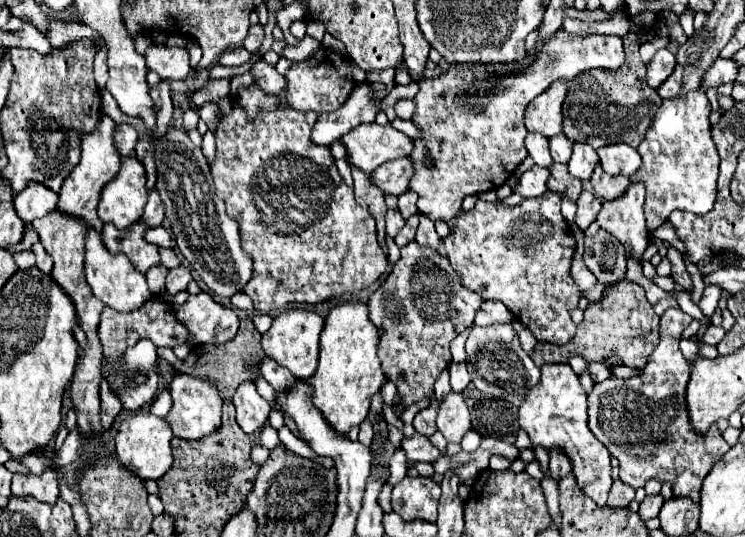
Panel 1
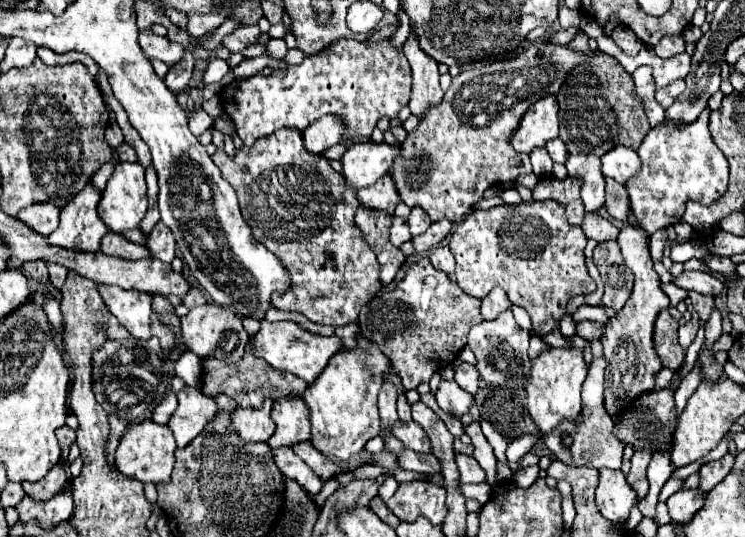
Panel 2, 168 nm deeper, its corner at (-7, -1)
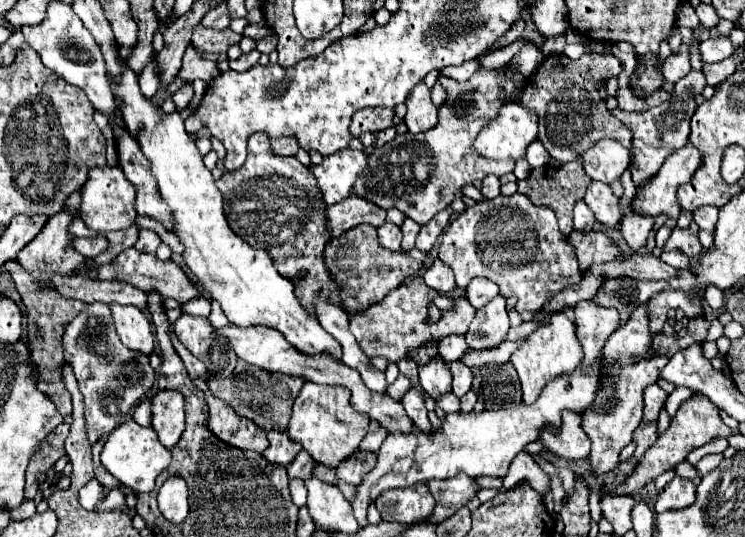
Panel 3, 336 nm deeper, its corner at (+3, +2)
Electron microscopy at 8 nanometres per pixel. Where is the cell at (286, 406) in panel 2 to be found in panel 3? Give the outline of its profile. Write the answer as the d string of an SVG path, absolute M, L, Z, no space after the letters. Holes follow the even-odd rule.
M268 431L268 441L270 441L270 447L264 451L264 457L280 465L290 465L296 453L302 449L300 443L290 439L288 431Z

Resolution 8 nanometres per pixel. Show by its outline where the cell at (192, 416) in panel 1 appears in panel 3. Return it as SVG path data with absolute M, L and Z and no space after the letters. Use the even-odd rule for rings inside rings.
M158 391L152 399L152 427L164 447L172 449L184 431L184 397L180 391Z

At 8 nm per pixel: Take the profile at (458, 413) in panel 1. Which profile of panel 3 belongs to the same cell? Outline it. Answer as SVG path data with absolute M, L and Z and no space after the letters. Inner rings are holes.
M430 359L426 365L420 365L420 385L432 399L440 399L450 393L452 375L444 363Z

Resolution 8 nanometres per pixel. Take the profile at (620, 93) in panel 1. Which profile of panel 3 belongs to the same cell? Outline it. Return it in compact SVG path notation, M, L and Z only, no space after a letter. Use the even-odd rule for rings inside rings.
M584 53L580 59L570 59L566 55L548 55L534 71L524 87L520 103L538 113L538 139L554 159L560 163L574 161L596 141L606 137L616 139L626 149L632 147L632 131L628 131L628 127L608 111L598 89L598 83L604 83L610 77L618 77L620 73L622 63L612 53Z

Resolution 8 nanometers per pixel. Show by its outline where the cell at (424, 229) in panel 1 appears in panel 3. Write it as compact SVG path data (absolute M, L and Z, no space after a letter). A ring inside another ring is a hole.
M436 259L436 261L426 269L424 281L426 281L428 287L436 289L436 291L442 293L442 295L448 295L448 293L456 287L452 269L450 269L444 261L440 261L440 259Z

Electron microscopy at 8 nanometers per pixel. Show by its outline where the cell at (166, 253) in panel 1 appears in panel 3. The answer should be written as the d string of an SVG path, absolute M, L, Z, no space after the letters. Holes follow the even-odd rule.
M142 229L140 231L140 237L138 237L138 241L136 241L136 249L138 251L144 251L144 253L156 253L156 249L160 247L160 243L162 243L162 239L154 233L154 231L150 231L150 229Z

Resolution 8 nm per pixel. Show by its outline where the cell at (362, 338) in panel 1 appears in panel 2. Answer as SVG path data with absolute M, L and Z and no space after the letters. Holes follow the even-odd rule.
M358 336L358 348L338 352L330 360L326 370L306 388L304 400L310 410L310 424L312 424L312 440L310 442L318 452L322 452L326 456L334 456L338 460L348 460L352 454L358 454L370 438L380 434L380 416L378 416L376 396L384 382L382 380L384 372L392 372L390 360L378 350L378 346L366 342L366 338Z

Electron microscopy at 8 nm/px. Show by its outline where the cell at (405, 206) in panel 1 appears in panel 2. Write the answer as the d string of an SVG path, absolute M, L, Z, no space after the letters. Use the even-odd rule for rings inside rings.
M412 208L412 214L408 218L408 224L410 224L412 236L418 236L418 234L424 234L430 228L432 222L430 222L428 214L422 208Z

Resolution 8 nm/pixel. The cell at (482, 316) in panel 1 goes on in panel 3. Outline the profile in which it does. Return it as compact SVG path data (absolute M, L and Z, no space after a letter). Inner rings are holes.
M484 277L472 279L470 285L468 285L468 289L466 289L466 297L468 297L468 301L470 301L470 305L472 305L474 309L484 307L484 305L486 305L488 301L492 301L496 295L498 295L496 283L492 283L492 281L484 279Z

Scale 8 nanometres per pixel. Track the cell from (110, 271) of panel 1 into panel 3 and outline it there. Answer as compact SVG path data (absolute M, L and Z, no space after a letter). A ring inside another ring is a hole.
M110 305L114 329L122 343L132 349L150 355L154 349L154 335L150 329L150 321L144 311L132 305Z

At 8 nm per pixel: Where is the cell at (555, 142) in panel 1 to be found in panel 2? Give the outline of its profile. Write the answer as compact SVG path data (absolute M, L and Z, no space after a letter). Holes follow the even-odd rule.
M554 138L554 140L546 142L544 148L546 148L546 152L550 154L550 158L552 158L554 162L560 162L560 164L566 162L568 154L566 154L566 146L562 146L562 140L560 140L560 138Z

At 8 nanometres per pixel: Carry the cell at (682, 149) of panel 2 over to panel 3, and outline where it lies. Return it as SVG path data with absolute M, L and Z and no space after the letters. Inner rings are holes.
M686 143L680 151L674 151L672 155L668 155L668 159L660 167L660 171L656 175L652 175L652 179L648 179L648 183L642 183L640 187L636 187L636 195L632 199L634 211L640 215L650 215L650 217L668 215L670 219L678 219L680 205L676 199L676 191L682 183L688 183L692 179L692 175L700 169L700 163L702 163L702 155L690 143Z

